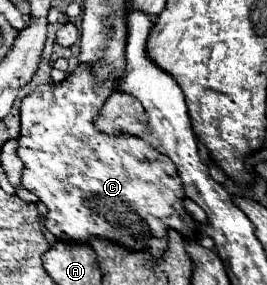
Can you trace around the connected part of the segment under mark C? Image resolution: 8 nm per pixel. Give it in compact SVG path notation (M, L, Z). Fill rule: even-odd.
M79 65L73 75L69 75L65 81L61 83L51 83L51 85L39 85L35 87L35 91L31 95L27 95L21 103L21 137L19 137L19 149L17 149L17 155L19 159L25 163L25 169L23 169L23 177L21 177L21 185L25 185L31 193L35 193L45 205L47 205L47 215L45 215L45 227L49 233L55 235L55 239L61 239L63 243L87 243L91 239L107 239L115 245L121 245L129 251L145 251L149 253L153 259L163 259L165 251L167 251L167 231L169 229L175 229L177 233L181 233L181 237L185 237L185 241L195 241L201 233L201 227L199 223L195 223L195 219L187 213L183 201L185 201L185 189L183 189L183 183L177 175L177 167L173 167L173 163L169 161L167 155L159 153L157 149L153 149L147 141L139 139L139 137L131 137L131 135L101 135L101 131L97 131L93 127L93 117L99 113L99 109L103 107L103 103L107 101L109 95L105 93L111 93L109 91L111 83L103 83L99 89L95 87L95 79L93 79L93 69L91 67L83 67Z

